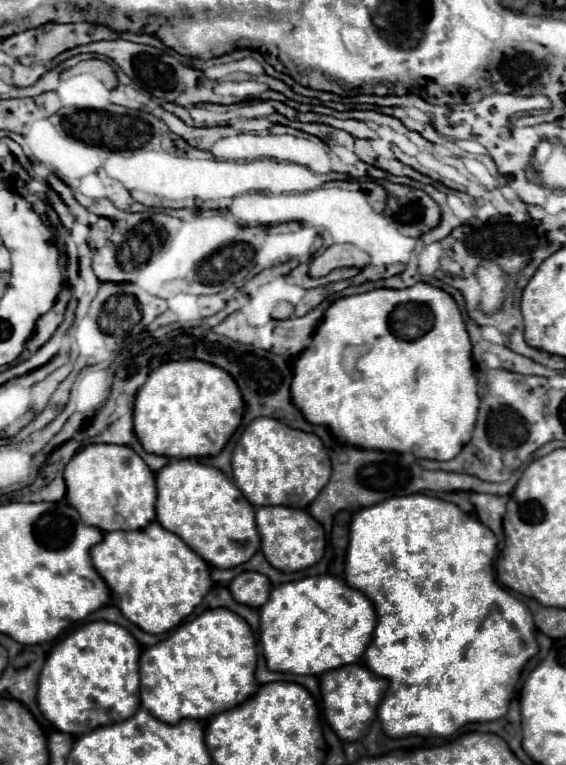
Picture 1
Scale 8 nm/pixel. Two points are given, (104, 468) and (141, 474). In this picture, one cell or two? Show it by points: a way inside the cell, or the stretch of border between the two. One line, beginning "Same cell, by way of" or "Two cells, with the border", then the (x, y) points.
Same cell, by way of (112, 481), (141, 475)

